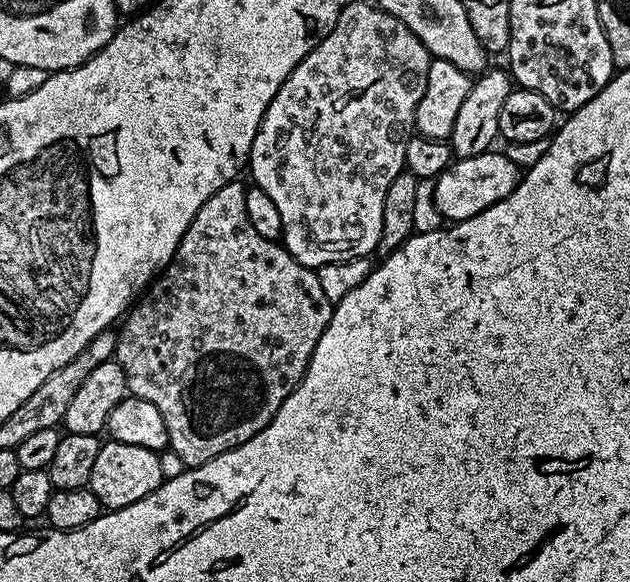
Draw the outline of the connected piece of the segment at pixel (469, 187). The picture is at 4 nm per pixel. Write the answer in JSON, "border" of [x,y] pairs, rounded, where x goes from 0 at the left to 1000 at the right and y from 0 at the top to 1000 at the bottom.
{"border":[[[797,261],[760,265],[751,271],[724,271],[717,284],[705,290],[698,297],[698,304],[690,308],[689,320],[692,320],[692,328],[687,330],[686,340],[692,345],[694,364],[702,373],[711,375],[705,378],[722,385],[740,378],[746,371],[752,371],[759,364],[765,364],[771,357],[778,357],[778,351],[784,351],[790,344],[810,337],[810,330],[816,330],[816,323],[825,314],[827,304],[827,287],[817,285]]]}

